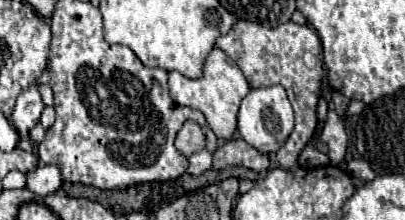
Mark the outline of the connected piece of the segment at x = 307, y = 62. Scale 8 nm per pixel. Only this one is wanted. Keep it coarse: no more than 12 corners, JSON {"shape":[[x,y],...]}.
{"shape":[[237,21],[217,39],[251,87],[285,87],[291,169],[317,127],[321,41],[293,21]]}

